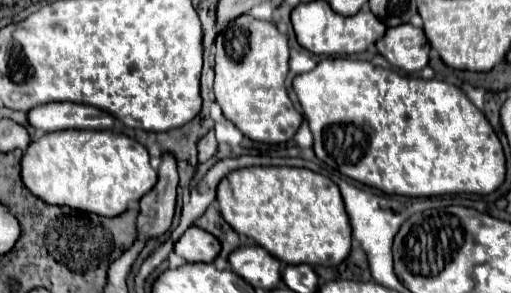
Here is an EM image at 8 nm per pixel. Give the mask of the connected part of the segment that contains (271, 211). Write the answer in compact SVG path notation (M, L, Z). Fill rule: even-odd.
M246 167L236 169L222 179L216 191L220 215L234 231L246 235L270 255L288 265L338 265L350 253L350 223L338 187L324 175L296 167Z

